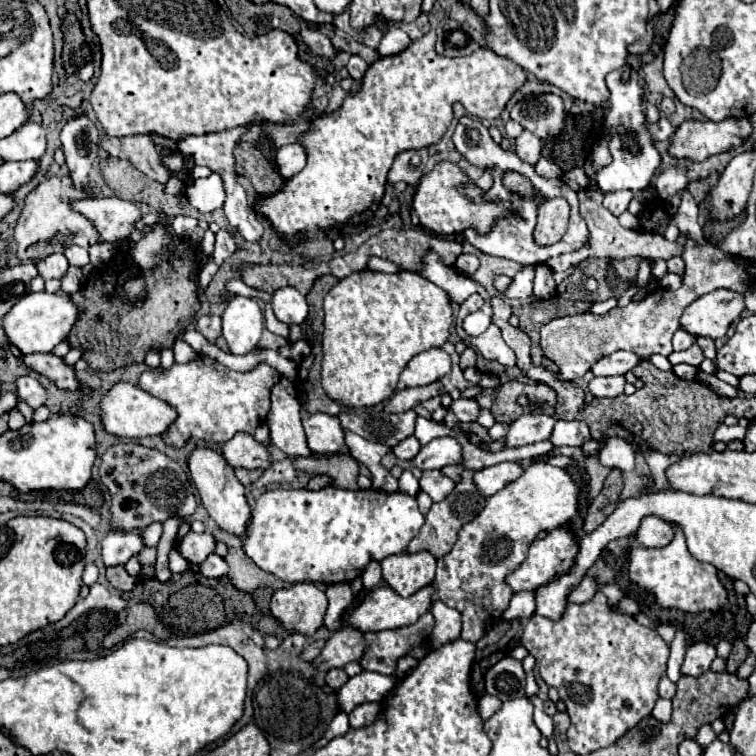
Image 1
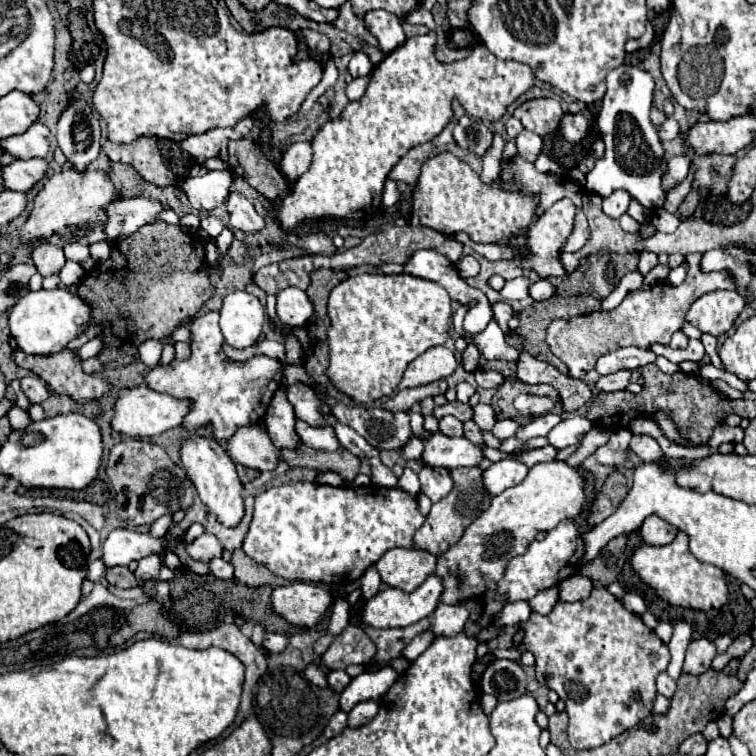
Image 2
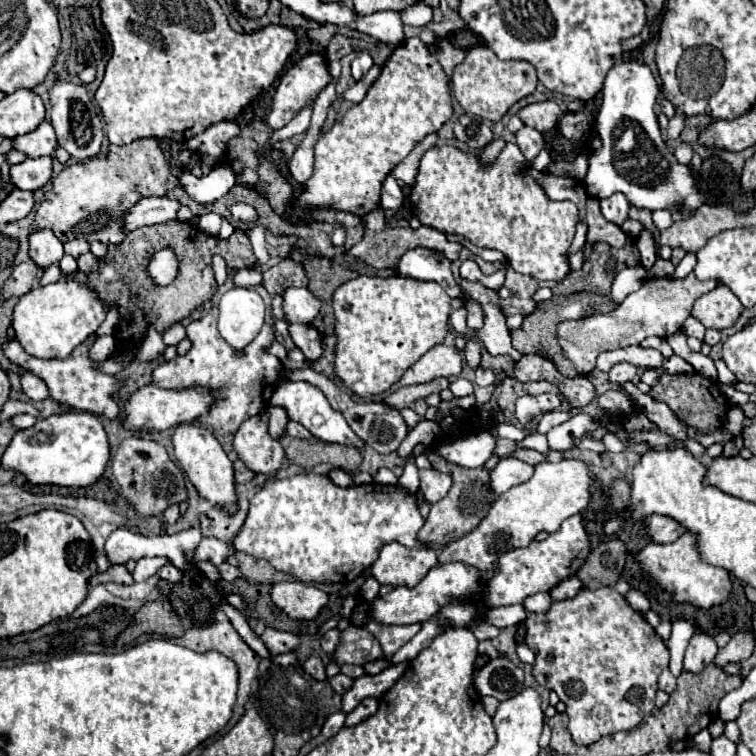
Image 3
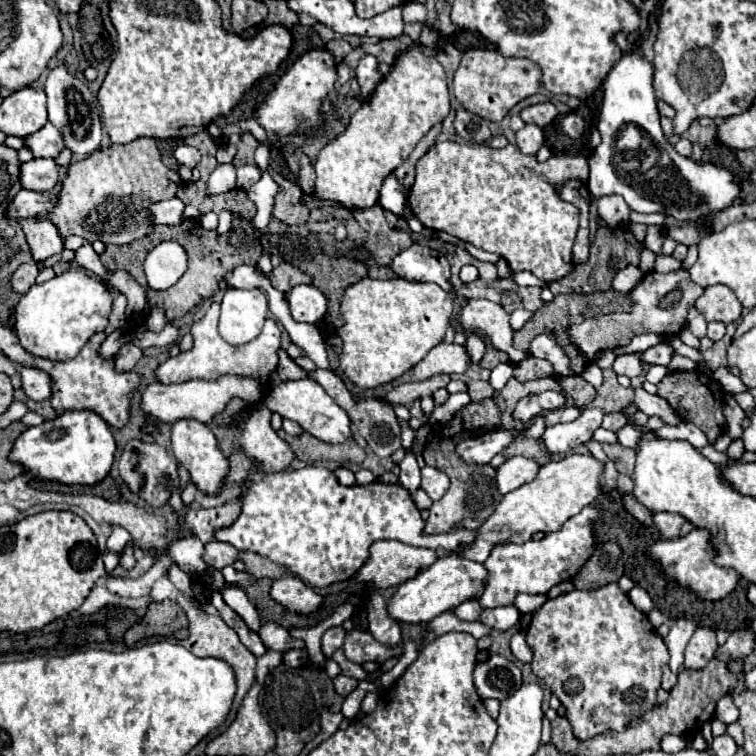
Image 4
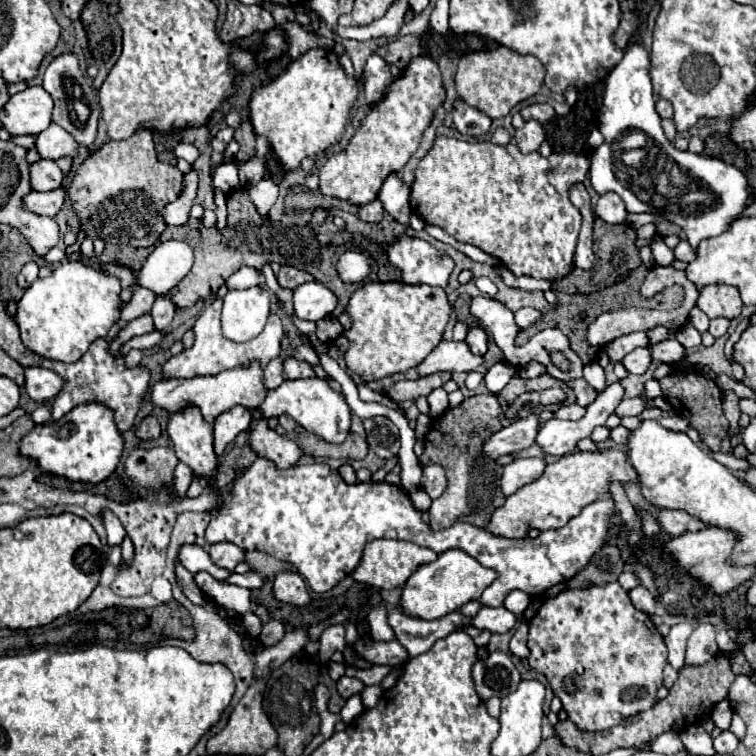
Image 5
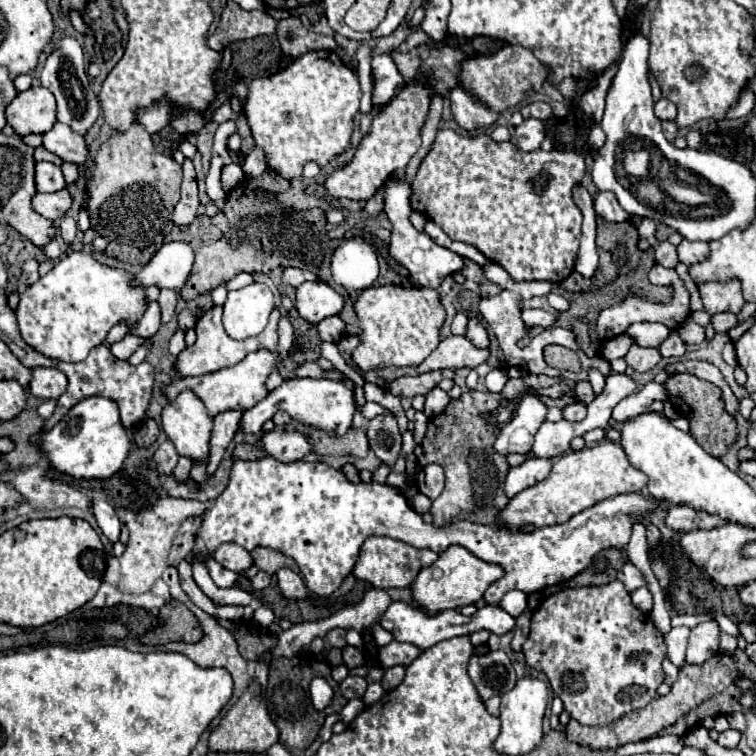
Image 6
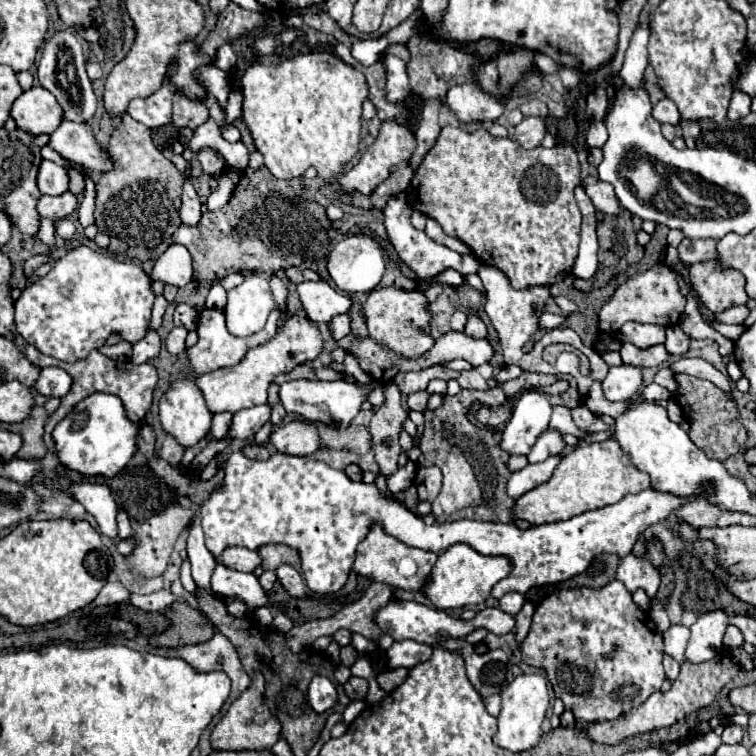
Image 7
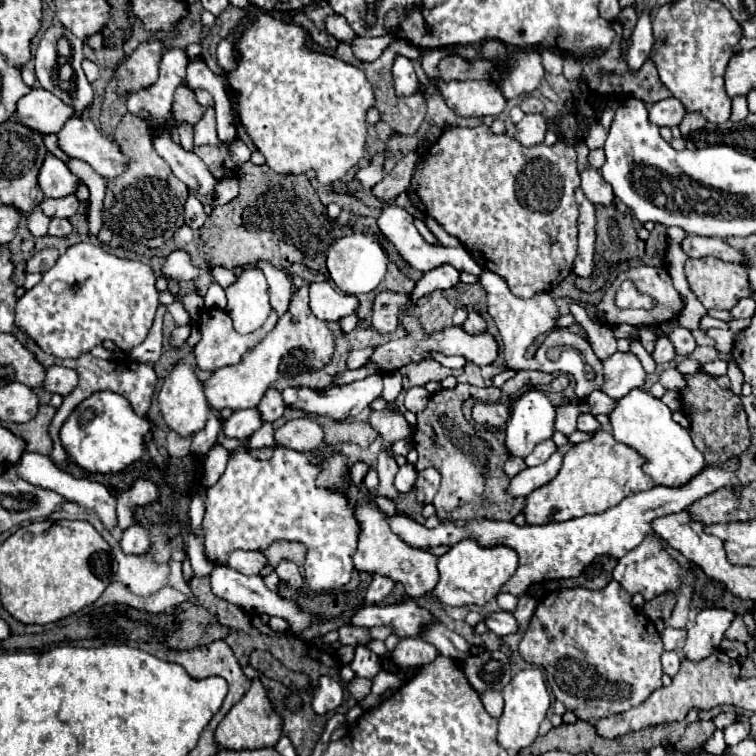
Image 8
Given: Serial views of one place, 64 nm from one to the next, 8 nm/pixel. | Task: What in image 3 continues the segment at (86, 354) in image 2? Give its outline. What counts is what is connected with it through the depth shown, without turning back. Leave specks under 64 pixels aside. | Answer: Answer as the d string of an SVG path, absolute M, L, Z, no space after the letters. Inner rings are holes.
M100 336L88 350L88 356L96 362L102 362L102 360L108 360L110 354L114 352L116 344L114 344L114 338L112 336Z

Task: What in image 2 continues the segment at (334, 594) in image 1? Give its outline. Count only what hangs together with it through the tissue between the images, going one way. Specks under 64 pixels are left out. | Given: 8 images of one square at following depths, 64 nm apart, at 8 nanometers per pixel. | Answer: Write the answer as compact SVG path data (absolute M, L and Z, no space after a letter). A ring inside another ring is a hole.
M346 596L334 600L332 614L330 614L330 624L328 624L328 632L330 632L332 636L340 634L340 632L346 628L346 624L348 624L348 608L350 608L350 606L348 606Z

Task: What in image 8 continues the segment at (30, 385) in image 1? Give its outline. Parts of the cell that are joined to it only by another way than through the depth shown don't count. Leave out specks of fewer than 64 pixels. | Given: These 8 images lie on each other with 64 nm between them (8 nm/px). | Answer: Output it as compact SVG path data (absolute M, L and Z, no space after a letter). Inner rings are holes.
M50 366L46 370L46 378L44 378L42 388L50 394L66 396L76 388L76 384L78 384L78 374L74 370L64 368L64 366Z

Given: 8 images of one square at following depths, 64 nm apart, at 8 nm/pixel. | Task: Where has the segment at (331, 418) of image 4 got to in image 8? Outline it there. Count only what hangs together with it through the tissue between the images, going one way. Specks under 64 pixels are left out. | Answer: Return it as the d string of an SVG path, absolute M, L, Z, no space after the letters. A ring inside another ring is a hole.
M380 374L366 376L364 380L358 380L352 384L340 384L340 386L332 384L332 386L326 386L322 390L308 388L308 386L290 386L290 388L282 390L286 406L290 406L294 410L302 410L306 414L330 416L332 420L348 420L348 418L358 416L372 400L380 398L380 394L382 394L382 376ZM256 408L236 410L228 420L224 420L222 432L230 438L244 440L244 438L250 438L262 424L264 424L264 420Z

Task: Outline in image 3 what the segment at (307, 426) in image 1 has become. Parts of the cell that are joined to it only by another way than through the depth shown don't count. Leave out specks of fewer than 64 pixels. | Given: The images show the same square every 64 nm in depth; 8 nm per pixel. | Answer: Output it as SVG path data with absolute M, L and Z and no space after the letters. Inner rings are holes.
M288 422L288 434L294 438L304 438L304 440L316 438L310 430L306 430L302 424L296 424L296 422Z

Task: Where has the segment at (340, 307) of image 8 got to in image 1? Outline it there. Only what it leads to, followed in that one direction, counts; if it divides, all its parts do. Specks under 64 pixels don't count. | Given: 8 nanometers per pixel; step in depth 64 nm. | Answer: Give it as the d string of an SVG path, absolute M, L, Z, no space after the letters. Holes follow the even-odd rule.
M278 288L272 294L272 310L274 316L284 324L302 324L308 316L306 298L296 288Z

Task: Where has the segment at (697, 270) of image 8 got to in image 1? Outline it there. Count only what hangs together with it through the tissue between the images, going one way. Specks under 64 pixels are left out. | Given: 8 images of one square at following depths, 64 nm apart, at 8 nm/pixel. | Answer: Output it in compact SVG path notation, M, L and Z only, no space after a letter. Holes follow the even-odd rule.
M726 288L714 290L694 300L680 316L680 328L692 336L724 338L732 320L744 310L744 296Z

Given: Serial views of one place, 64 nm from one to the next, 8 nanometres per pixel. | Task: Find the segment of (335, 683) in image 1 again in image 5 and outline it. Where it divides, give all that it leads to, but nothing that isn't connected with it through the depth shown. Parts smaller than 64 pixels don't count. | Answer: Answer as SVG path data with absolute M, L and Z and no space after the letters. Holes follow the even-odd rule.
M342 676L342 678L338 680L338 694L340 694L342 698L350 698L350 696L362 692L362 690L364 690L364 684L362 684L358 678Z

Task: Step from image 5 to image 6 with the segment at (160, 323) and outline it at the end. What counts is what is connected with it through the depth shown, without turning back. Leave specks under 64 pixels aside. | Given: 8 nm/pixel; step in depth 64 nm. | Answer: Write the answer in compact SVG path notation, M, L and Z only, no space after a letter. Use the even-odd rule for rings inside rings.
M162 290L158 296L158 304L160 304L160 322L166 324L172 320L174 310L176 310L176 292L174 290Z

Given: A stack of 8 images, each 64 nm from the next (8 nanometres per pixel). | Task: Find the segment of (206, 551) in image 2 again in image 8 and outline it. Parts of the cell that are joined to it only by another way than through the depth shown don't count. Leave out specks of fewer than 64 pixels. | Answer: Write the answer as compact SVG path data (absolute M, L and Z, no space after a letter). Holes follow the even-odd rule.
M234 550L228 556L230 568L242 572L242 574L258 574L266 564L266 556L262 552L250 552L250 550Z

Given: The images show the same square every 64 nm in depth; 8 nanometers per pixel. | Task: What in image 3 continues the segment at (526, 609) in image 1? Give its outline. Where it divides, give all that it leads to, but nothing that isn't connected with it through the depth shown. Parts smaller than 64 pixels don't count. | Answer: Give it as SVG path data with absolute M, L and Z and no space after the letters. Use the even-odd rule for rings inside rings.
M514 604L514 606L502 606L502 608L492 608L486 616L486 620L496 626L496 628L508 628L514 624L520 624L526 620L526 608L522 608L522 604Z

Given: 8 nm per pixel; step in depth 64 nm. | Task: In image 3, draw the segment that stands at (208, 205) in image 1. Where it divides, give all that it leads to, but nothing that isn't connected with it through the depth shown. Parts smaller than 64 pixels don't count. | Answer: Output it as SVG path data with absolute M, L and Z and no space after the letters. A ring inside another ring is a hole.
M228 164L214 166L210 174L196 178L190 172L180 176L180 186L188 192L188 196L198 204L212 204L228 194L228 190L236 184L236 174Z

